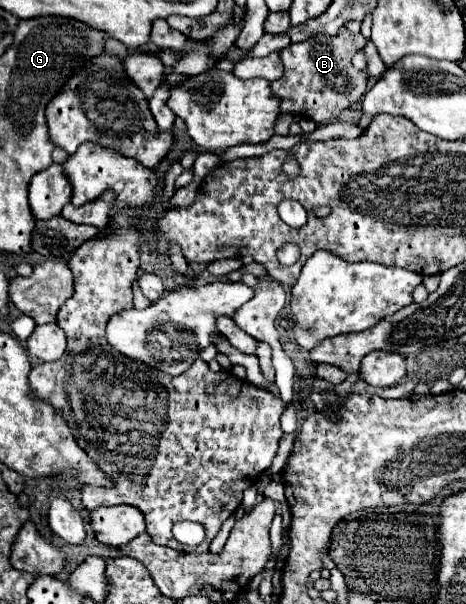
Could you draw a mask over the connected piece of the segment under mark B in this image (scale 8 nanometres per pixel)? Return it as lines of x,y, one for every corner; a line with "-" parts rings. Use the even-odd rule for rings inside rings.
349,29
339,31
339,35
317,35
303,43
293,43
285,47
279,55
285,65
285,75
271,83
271,89
281,97
283,113
297,113
301,117
313,119
315,123
333,121
343,109
355,105
367,91
369,75
357,71
351,65
357,49
365,47
367,39
361,33
351,33

